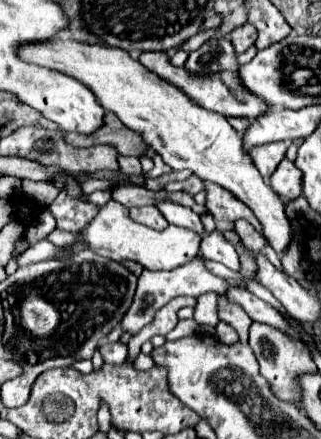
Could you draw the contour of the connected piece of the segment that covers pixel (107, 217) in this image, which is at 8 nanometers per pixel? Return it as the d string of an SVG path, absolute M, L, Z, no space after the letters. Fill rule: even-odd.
M109 201L107 205L99 207L97 217L83 229L81 239L89 243L91 251L95 251L103 257L109 257L119 263L125 259L133 259L133 261L139 261L147 269L179 267L179 265L191 261L199 253L199 235L195 235L193 231L175 227L175 225L169 225L163 231L155 231L151 227L135 223L129 217L129 209L117 201Z

